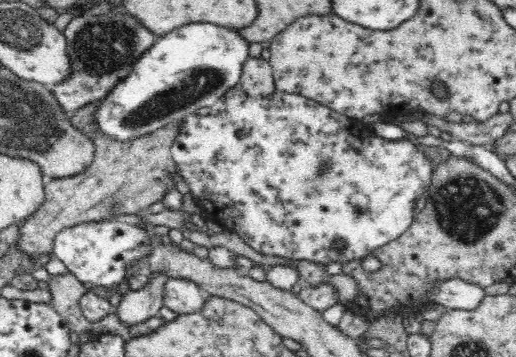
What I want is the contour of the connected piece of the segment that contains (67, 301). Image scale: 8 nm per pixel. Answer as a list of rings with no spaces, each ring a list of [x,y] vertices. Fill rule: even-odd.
[[[71,272],[50,276],[47,282],[48,290],[51,292],[49,305],[53,306],[56,313],[67,322],[69,333],[87,334],[88,341],[99,334],[117,334],[125,341],[134,338],[125,323],[119,320],[119,314],[110,313],[96,323],[89,322],[83,316],[80,299],[88,289]]]

